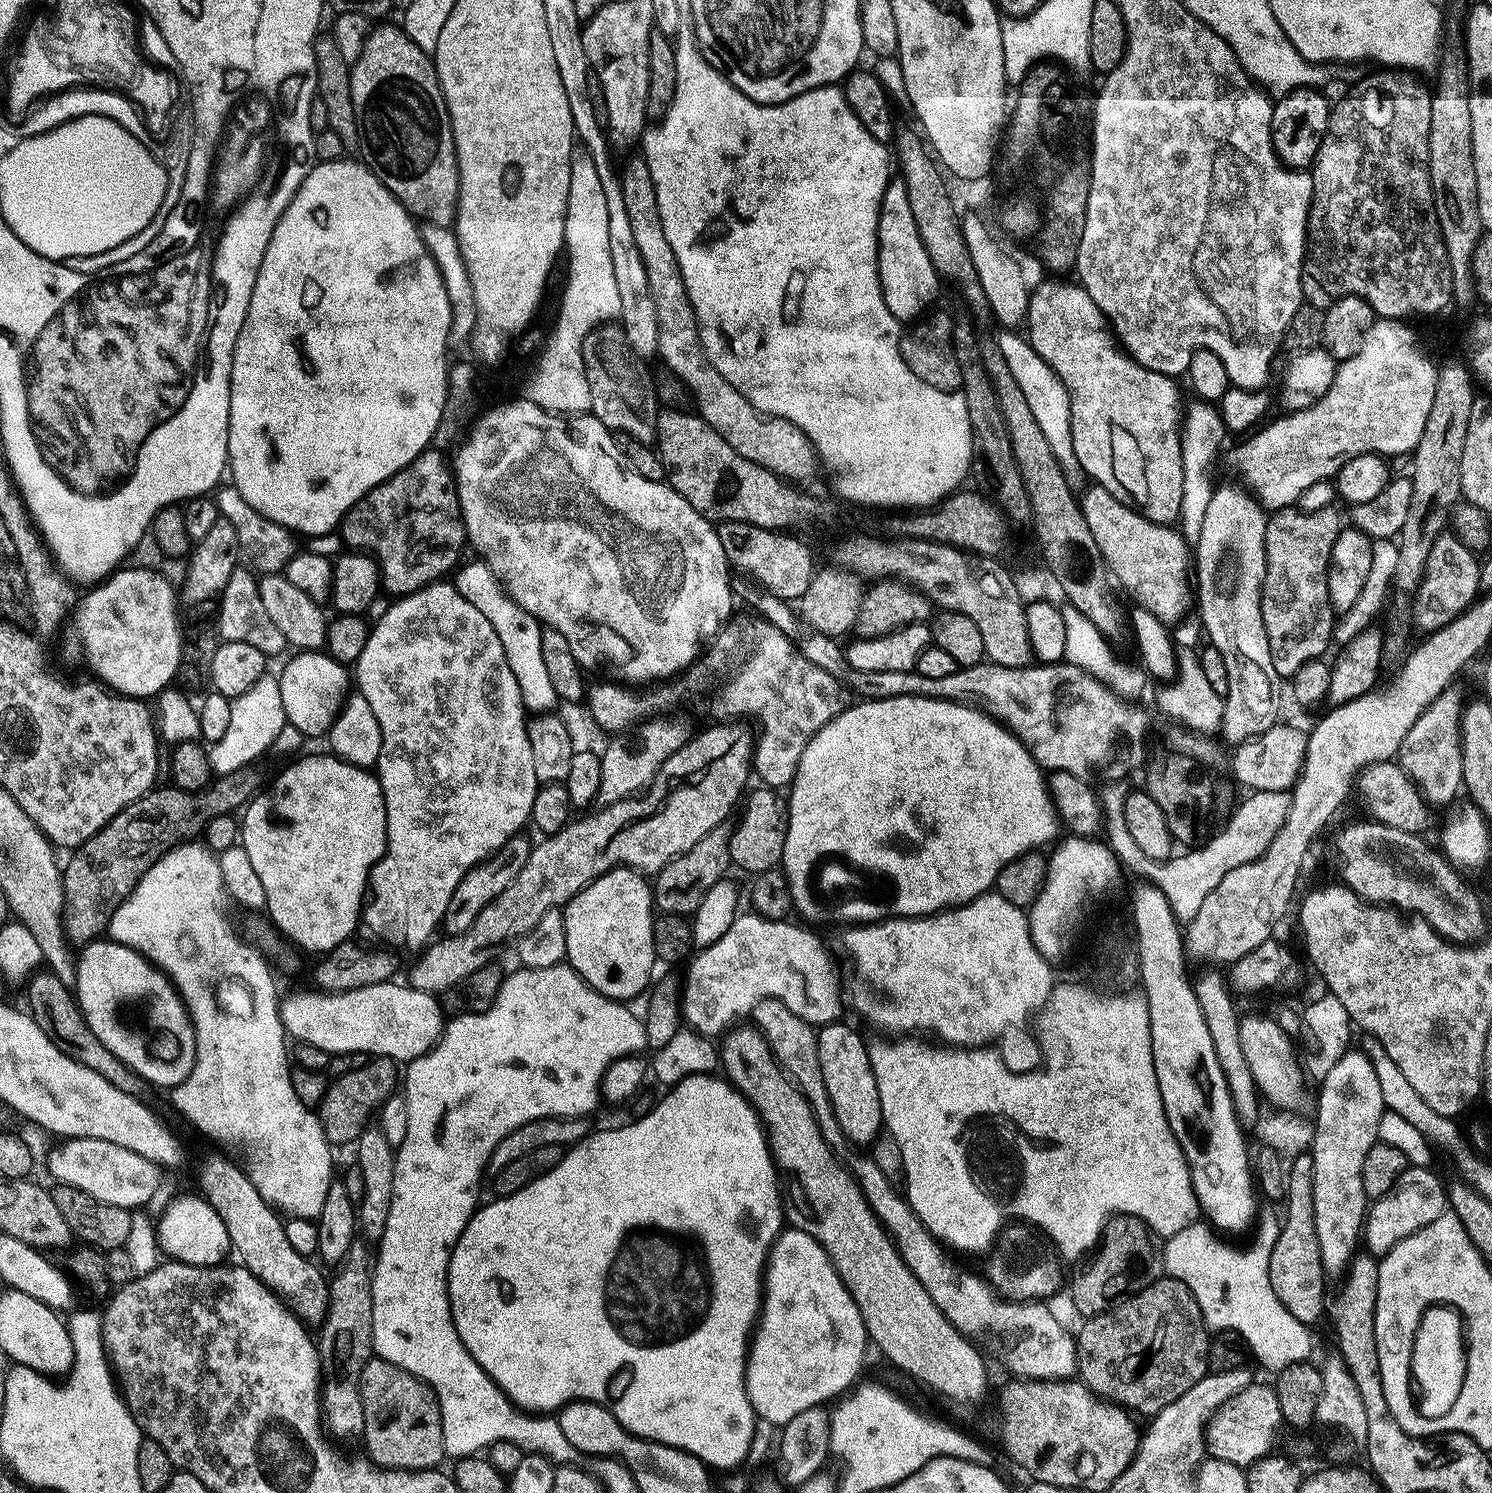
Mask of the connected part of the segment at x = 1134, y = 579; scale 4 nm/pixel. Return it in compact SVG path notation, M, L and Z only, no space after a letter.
M1102 487L1089 489L1085 496L1079 497L1080 509L1119 587L1124 587L1142 603L1139 605L1154 613L1165 626L1181 623L1180 588L1186 587L1188 580L1190 584L1190 545L1184 539L1183 531L1149 523L1135 508L1117 500L1113 493Z

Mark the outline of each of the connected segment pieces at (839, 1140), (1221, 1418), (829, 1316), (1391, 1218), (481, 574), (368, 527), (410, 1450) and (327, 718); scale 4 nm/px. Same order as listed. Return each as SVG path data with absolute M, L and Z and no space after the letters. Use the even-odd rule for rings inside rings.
M767 1000L759 1004L754 1013L755 1020L757 1024L755 1027L762 1030L762 1035L767 1040L768 1047L772 1049L772 1055L775 1056L777 1063L791 1077L796 1087L804 1093L805 1099L811 1104L816 1114L816 1121L820 1124L828 1145L834 1150L845 1147L844 1131L838 1126L836 1113L832 1111L832 1103L826 1090L826 1082L822 1078L822 1066L818 1058L820 1037L817 1029L802 1018L798 1018L798 1014L794 1014L780 1000Z
M1254 1382L1242 1394L1232 1399L1234 1410L1233 1424L1226 1422L1227 1413L1219 1411L1208 1425L1206 1448L1211 1459L1230 1462L1245 1470L1260 1460L1267 1459L1277 1451L1276 1443L1280 1440L1280 1428L1285 1427L1282 1406L1278 1402L1278 1394L1271 1383Z
M796 1230L793 1236L788 1235L781 1235L772 1245L768 1257L762 1315L758 1320L754 1347L746 1365L748 1397L757 1417L763 1423L765 1420L768 1424L778 1426L794 1421L794 1418L798 1418L806 1410L814 1410L839 1401L857 1383L855 1380L864 1368L868 1348L870 1352L868 1331L860 1307L854 1302L848 1287L840 1281L836 1265L828 1257L828 1253L814 1237L803 1230Z
M1409 1167L1408 1172L1402 1174L1402 1178L1396 1183L1390 1195L1371 1205L1362 1233L1363 1241L1367 1244L1371 1240L1382 1240L1382 1258L1389 1256L1394 1246L1406 1242L1406 1238L1438 1222L1438 1218L1442 1218L1449 1208L1450 1196L1446 1191L1446 1184L1444 1188L1443 1182L1428 1168Z
M475 562L467 568L461 567L458 572L459 583L463 585L462 591L468 597L470 603L494 626L494 630L500 633L500 641L508 655L508 664L512 672L518 678L518 686L524 695L524 703L533 713L544 714L558 704L558 697L554 690L554 682L550 682L550 670L546 670L544 661L544 642L538 635L536 637L537 625L527 615L512 616L504 624L504 607L510 604L509 597L502 591L502 585L492 572L492 569L483 562ZM532 624L533 625L532 625ZM536 627L536 628L535 628Z
M429 450L423 456L419 456L409 468L403 468L394 478L390 478L382 486L378 486L366 498L362 498L357 504L348 511L348 515L344 517L342 525L342 533L344 532L344 540L349 544L351 551L356 554L367 554L369 557L374 558L376 564L382 573L383 583L393 592L393 597L403 598L410 596L414 592L423 592L425 588L432 587L433 584L438 584L449 579L448 575L455 573L461 567L460 555L463 554L464 548L466 549L466 541L468 538L468 531L464 529L464 522L460 514L460 502L456 495L456 481L454 479L453 469L444 461L444 456L437 450Z
M373 1358L365 1366L364 1372L360 1375L359 1387L362 1410L365 1411L365 1430L362 1435L362 1441L368 1447L368 1452L366 1452L367 1459L371 1460L377 1468L383 1468L389 1472L431 1472L439 1469L441 1467L440 1463L445 1462L446 1455L443 1440L442 1414L440 1413L440 1404L436 1398L436 1393L418 1377L414 1377L408 1372L404 1372L399 1366L388 1364L379 1358Z
M317 650L315 652L300 652L296 654L296 657L289 662L284 668L284 673L279 673L278 679L280 681L280 689L282 690L282 706L286 710L286 718L289 725L294 729L297 728L304 736L324 736L327 737L331 733L333 724L336 723L336 717L340 715L342 709L345 707L346 701L349 699L350 691L348 692L348 676L350 680L350 672L343 664L339 664L338 661L333 660L331 656L325 654L323 651Z

